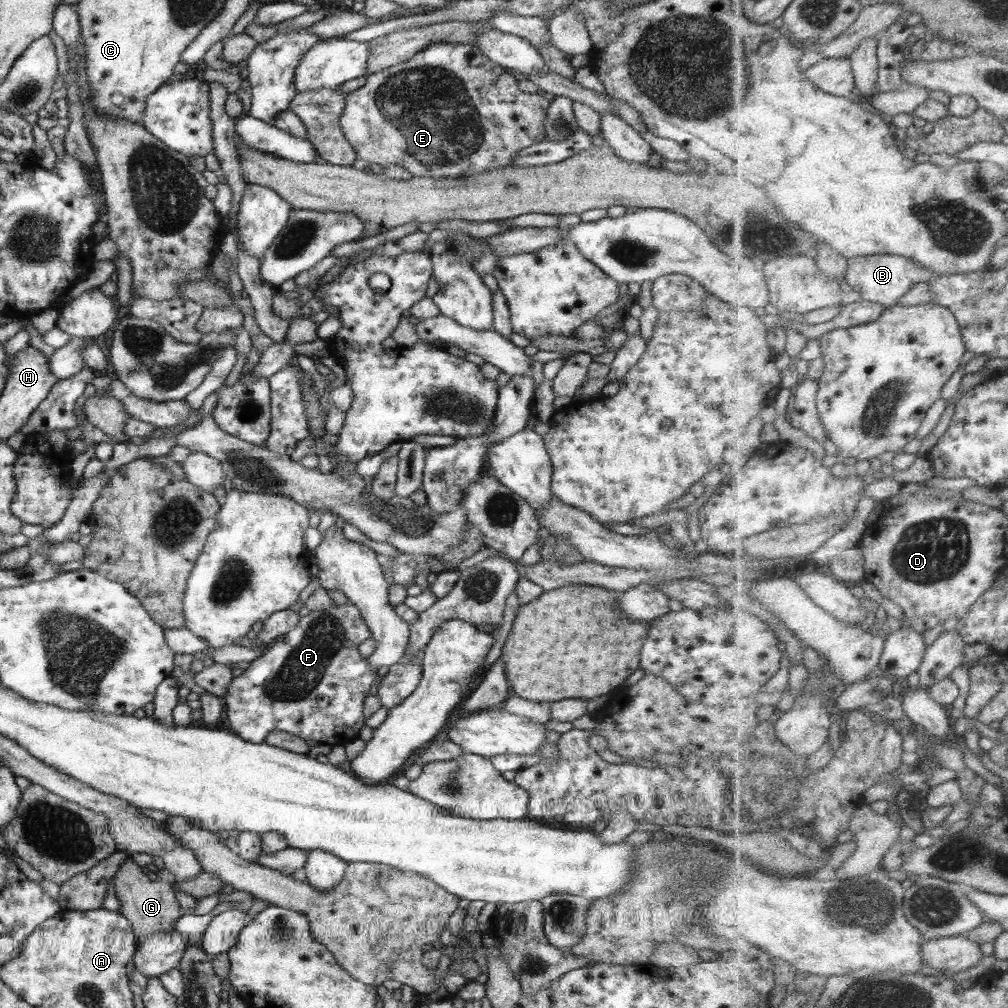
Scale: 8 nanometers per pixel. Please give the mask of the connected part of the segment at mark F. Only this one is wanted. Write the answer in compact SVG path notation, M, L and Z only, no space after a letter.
M350 600L346 601L346 604L335 603L324 612L312 612L308 616L302 616L293 630L280 635L272 644L264 647L264 653L252 661L250 666L240 676L234 677L232 683L227 687L228 691L222 698L226 700L226 720L228 720L230 730L240 738L246 740L246 742L253 742L254 744L264 743L266 736L274 730L282 730L305 741L317 740L319 743L331 744L332 746L346 745L348 742L354 742L354 740L359 738L360 729L365 725L366 718L363 714L364 700L375 691L373 683L375 683L376 676L378 675L378 672L372 668L372 664L367 661L367 658L358 652L360 643L371 636L372 633L370 633L368 626L365 624L360 610Z

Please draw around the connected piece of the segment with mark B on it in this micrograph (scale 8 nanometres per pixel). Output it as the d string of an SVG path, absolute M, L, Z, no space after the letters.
M872 254L850 258L847 280L863 294L863 300L881 303L886 308L900 305L900 300L908 294L914 286L922 282L929 282L934 272L923 264L906 256L894 254Z

